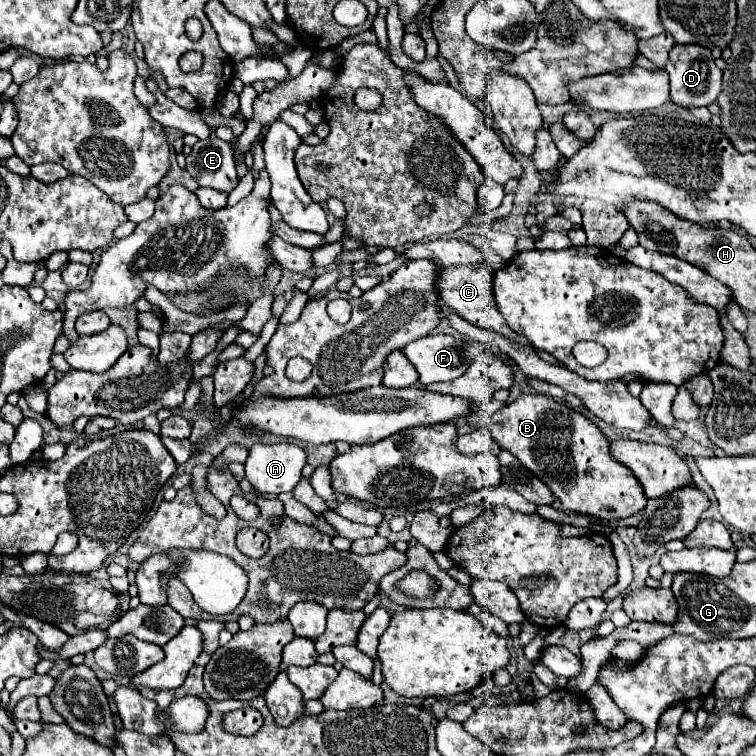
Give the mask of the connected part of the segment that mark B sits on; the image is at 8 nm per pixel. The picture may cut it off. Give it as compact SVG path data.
M526 394L488 418L496 444L514 454L558 498L562 510L612 522L640 514L648 498L632 470L610 454L610 440L584 414L554 398Z

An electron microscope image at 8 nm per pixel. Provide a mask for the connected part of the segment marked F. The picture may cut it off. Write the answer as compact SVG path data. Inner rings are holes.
M430 334L420 340L410 342L408 346L404 346L402 352L416 368L416 372L420 376L420 384L426 386L432 382L446 382L446 380L454 380L454 378L462 376L470 368L472 360L482 352L482 344L472 344L472 340L454 338L448 334Z

